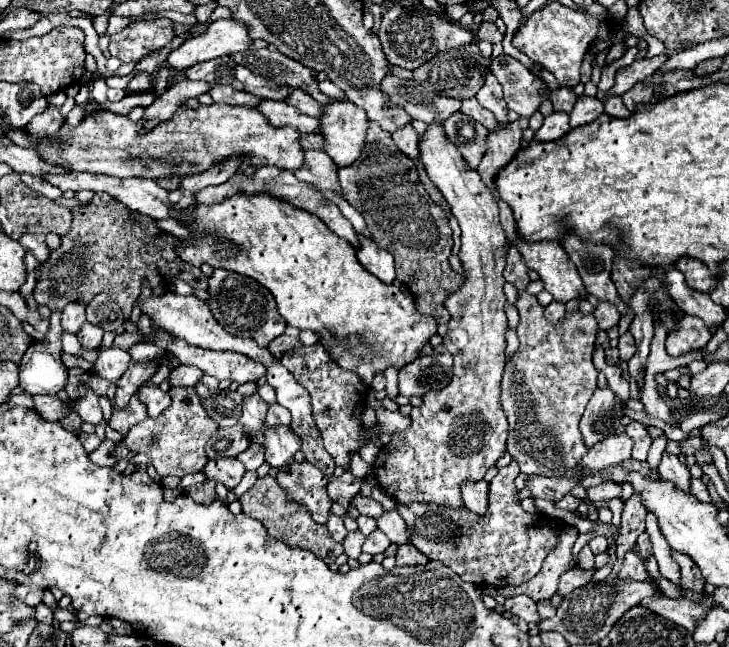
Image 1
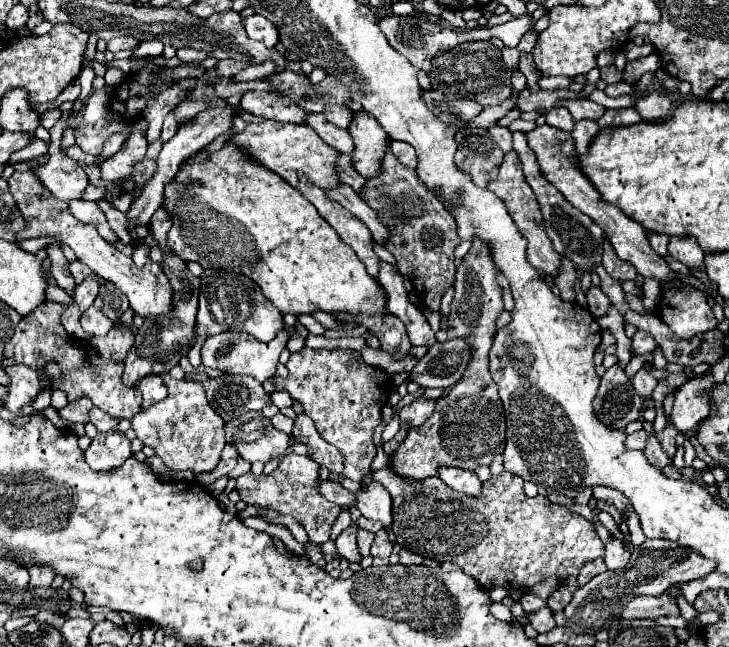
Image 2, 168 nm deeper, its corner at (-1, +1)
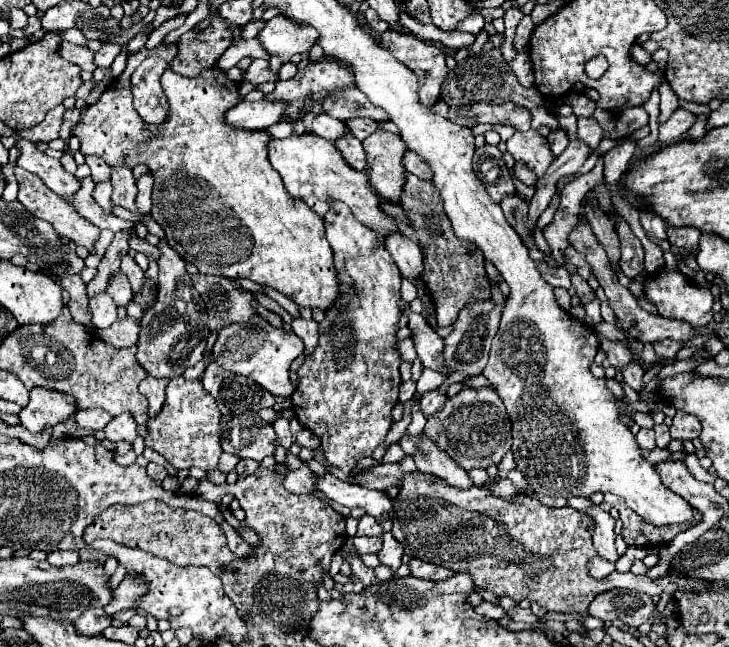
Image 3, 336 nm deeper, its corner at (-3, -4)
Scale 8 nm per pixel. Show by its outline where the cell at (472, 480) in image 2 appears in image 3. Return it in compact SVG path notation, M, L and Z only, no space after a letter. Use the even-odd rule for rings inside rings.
M405 433L399 445L405 451L405 455L413 457L419 471L437 475L451 487L469 489L473 485L473 481L467 477L467 471L461 465L457 465L443 449L439 449L435 441L431 441L423 433L419 433L417 437Z

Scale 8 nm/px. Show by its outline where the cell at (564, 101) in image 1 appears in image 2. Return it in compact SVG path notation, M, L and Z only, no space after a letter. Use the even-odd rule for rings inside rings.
M565 106L551 108L549 112L545 112L545 118L547 118L549 126L555 126L555 128L561 128L561 130L567 130L567 132L571 132L573 124L575 124L571 112Z

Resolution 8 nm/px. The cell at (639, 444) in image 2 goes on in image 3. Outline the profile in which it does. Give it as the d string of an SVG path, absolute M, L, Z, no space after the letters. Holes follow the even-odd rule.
M641 429L637 433L637 445L641 449L655 449L655 433L653 433L653 429Z

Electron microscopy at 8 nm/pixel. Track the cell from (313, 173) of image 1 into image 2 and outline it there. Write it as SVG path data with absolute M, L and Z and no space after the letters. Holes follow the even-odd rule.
M337 184L337 188L329 188L325 190L327 198L339 202L343 208L347 208L351 214L355 214L359 220L365 222L365 226L371 230L373 240L377 244L381 244L381 240L385 240L385 228L381 226L381 222L377 220L377 214L365 204L365 200L361 200L357 196L357 192L347 186L347 184Z

